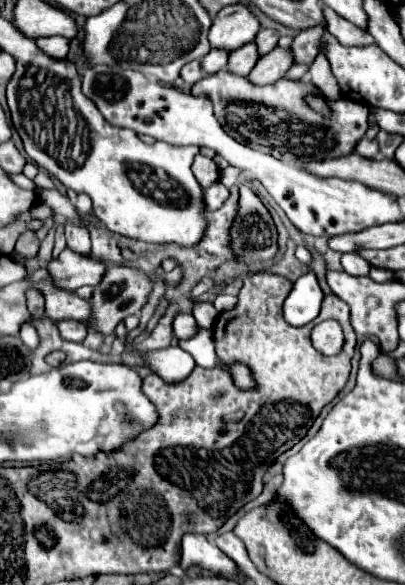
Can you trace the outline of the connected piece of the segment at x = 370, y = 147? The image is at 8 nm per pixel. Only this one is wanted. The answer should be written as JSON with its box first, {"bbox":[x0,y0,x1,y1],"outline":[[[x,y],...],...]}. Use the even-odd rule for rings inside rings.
{"bbox":[357,138,379,158],"outline":[[[363,138],[359,144],[357,144],[357,152],[365,158],[375,158],[379,154],[379,144],[377,140],[369,140],[369,138]]]}

